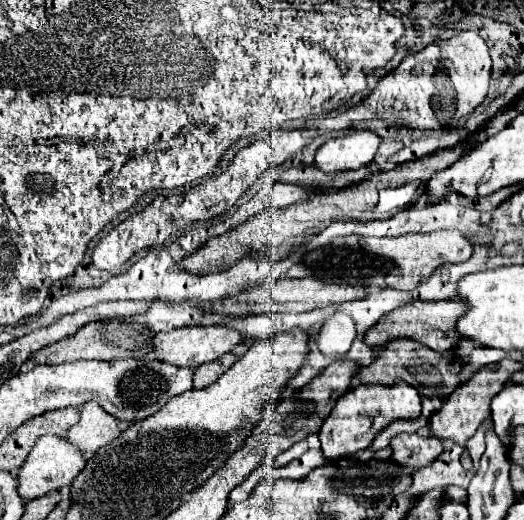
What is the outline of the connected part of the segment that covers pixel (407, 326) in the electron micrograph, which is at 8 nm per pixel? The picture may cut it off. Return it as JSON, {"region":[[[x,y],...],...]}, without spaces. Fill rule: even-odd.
{"region":[[[410,300],[410,302],[394,308],[394,312],[380,318],[378,324],[374,324],[372,328],[368,328],[364,334],[364,342],[368,346],[382,346],[386,340],[392,340],[392,338],[412,338],[432,350],[440,350],[440,352],[450,350],[454,346],[454,342],[458,340],[458,336],[452,328],[452,324],[456,324],[456,316],[460,316],[458,300],[438,300],[438,302]]]}

